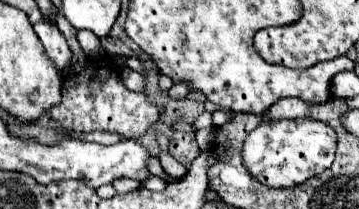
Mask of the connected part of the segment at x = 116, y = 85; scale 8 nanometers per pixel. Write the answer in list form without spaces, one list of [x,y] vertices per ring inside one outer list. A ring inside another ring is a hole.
[[[102,58],[98,64],[90,64],[76,82],[64,82],[60,106],[50,108],[50,118],[56,120],[66,130],[108,130],[124,134],[126,138],[138,138],[146,130],[158,124],[158,106],[148,100],[142,92],[128,90],[108,58]]]

